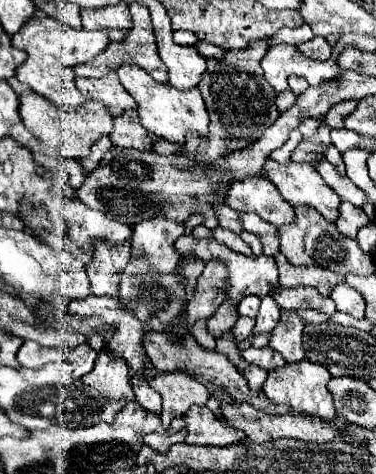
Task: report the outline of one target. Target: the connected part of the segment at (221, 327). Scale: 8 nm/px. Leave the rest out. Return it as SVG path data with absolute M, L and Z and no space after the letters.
M223 302L217 308L217 314L213 314L211 320L207 320L207 330L213 338L219 338L237 322L237 318L239 318L237 308L231 308L227 302Z

